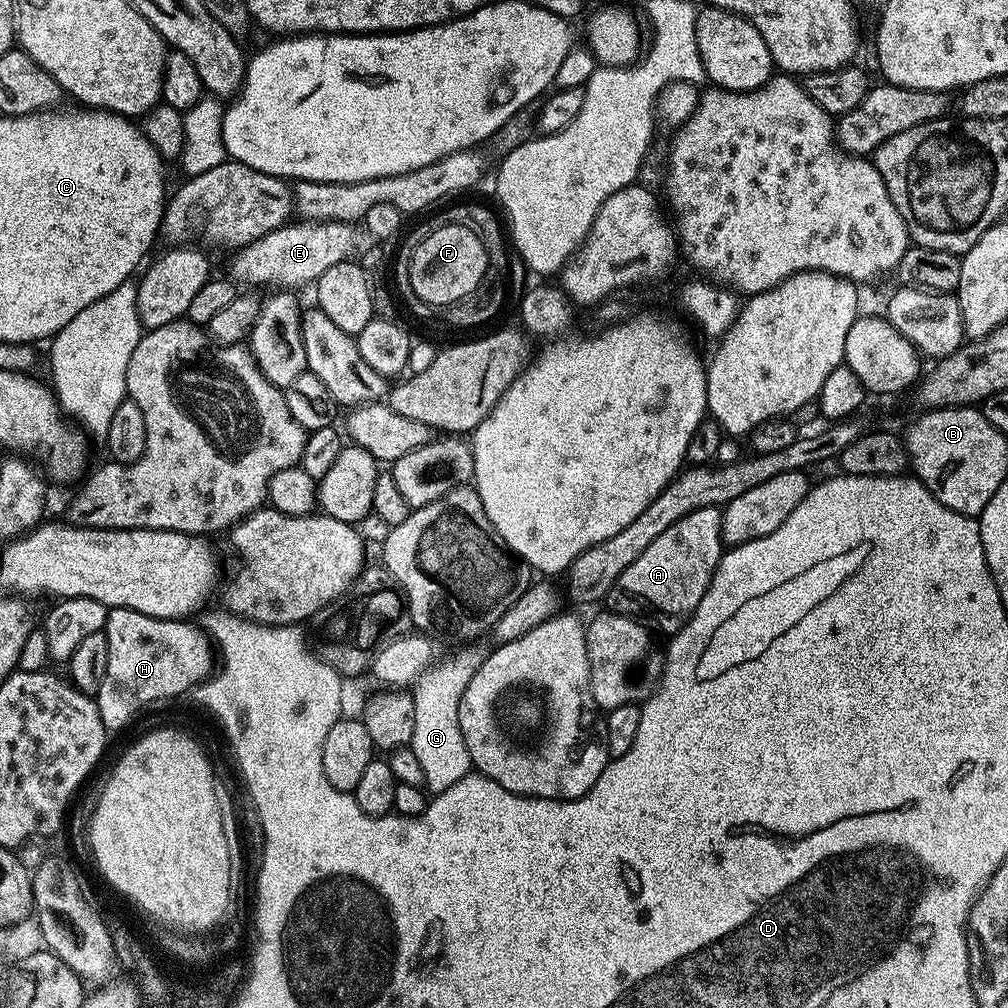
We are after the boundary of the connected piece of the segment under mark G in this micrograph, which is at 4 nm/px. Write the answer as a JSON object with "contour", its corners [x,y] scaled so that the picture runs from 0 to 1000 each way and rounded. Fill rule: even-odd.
{"contour":[[[464,643],[446,655],[426,662],[411,680],[408,688],[411,696],[411,728],[407,741],[411,752],[415,752],[415,757],[419,760],[426,787],[446,784],[450,776],[458,776],[458,772],[469,765],[466,744],[462,744],[462,732],[458,732],[454,704],[458,688],[462,688],[462,681],[466,681],[466,673],[470,673],[470,669],[478,661],[481,650],[481,644]]]}

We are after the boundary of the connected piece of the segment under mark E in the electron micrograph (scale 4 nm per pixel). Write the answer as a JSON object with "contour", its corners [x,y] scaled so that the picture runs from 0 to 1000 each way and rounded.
{"contour":[[[305,216],[299,217],[297,220],[299,222],[294,222],[295,220],[281,222],[276,228],[268,228],[268,232],[237,247],[230,258],[229,277],[239,283],[241,283],[240,281],[267,282],[267,287],[270,288],[298,288],[301,282],[313,283],[315,275],[323,272],[323,268],[327,268],[327,264],[335,264],[335,260],[346,257],[350,253],[348,250],[354,249],[353,230],[349,227],[352,225],[348,221],[340,218],[307,218]]]}

